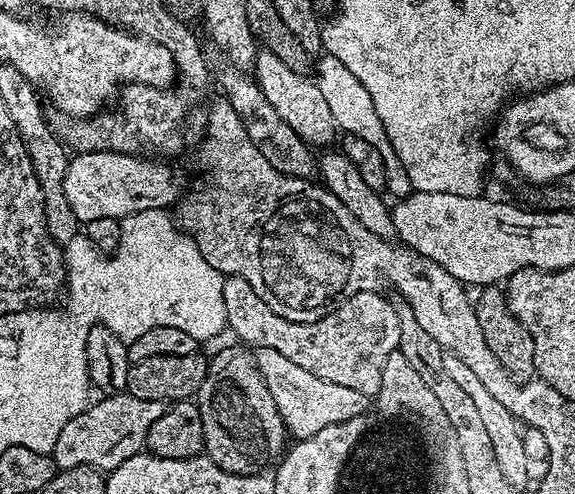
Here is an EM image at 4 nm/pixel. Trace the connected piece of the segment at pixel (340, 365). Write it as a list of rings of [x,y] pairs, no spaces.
[[[225,277],[222,288],[227,329],[233,330],[241,338],[237,338],[241,343],[282,352],[282,356],[294,360],[294,364],[306,368],[306,372],[314,372],[314,376],[330,384],[354,388],[354,392],[362,392],[365,396],[376,395],[382,384],[382,364],[386,364],[386,356],[400,345],[398,312],[384,296],[375,290],[357,292],[316,322],[291,322],[271,310],[245,278]]]

